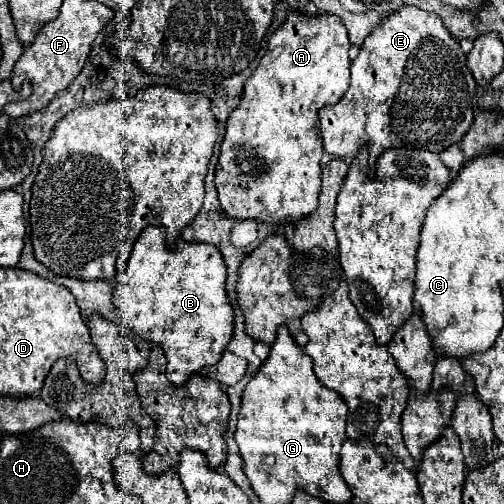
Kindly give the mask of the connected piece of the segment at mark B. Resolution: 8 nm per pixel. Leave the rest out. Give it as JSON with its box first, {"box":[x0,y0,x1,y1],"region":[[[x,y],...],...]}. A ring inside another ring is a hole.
{"box":[112,226,232,386],"region":[[[148,226],[134,244],[126,272],[118,274],[116,281],[116,290],[112,296],[114,310],[118,312],[126,328],[164,350],[168,358],[168,380],[174,382],[174,386],[182,386],[200,368],[212,366],[220,360],[232,338],[232,306],[224,290],[226,264],[222,260],[222,254],[212,244],[188,244],[180,238],[170,248],[166,244],[164,228]]]}

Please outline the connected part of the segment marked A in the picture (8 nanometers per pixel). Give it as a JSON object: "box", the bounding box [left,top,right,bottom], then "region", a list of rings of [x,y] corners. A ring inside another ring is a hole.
{"box":[214,12,350,224],"region":[[[290,12],[288,20],[268,40],[268,52],[260,66],[248,78],[240,106],[226,122],[226,136],[222,140],[220,158],[216,164],[214,184],[218,200],[226,216],[238,220],[258,220],[266,224],[300,222],[312,214],[320,196],[320,158],[324,154],[318,128],[318,111],[326,105],[336,104],[350,84],[350,40],[338,16],[316,14],[304,16]]]}

